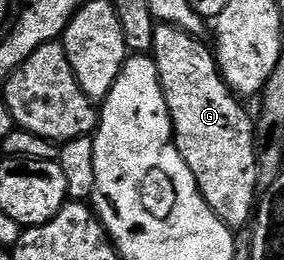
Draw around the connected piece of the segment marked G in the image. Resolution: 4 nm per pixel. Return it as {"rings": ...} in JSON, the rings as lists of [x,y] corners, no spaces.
{"rings":[[[158,23],[151,55],[157,64],[157,76],[165,90],[165,100],[173,122],[173,144],[179,149],[183,161],[187,161],[187,169],[191,169],[195,185],[203,201],[207,201],[211,213],[215,213],[215,217],[219,217],[219,221],[227,225],[230,231],[237,233],[250,226],[259,202],[257,144],[253,142],[255,123],[251,115],[241,108],[242,100],[225,84],[210,44],[208,47],[201,42],[205,41],[196,35],[189,35],[183,29],[172,27],[170,23]]]}

